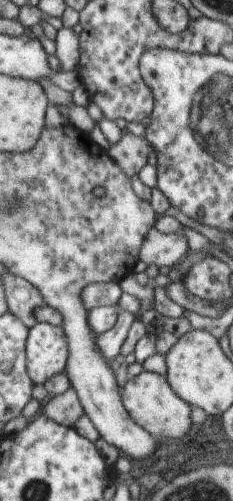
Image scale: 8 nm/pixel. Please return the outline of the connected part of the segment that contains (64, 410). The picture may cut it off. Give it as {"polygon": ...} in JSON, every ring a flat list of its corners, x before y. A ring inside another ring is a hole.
{"polygon":[[74,387,66,392,51,397,43,408,41,414,58,424,74,427,76,421,84,414,83,406]]}

